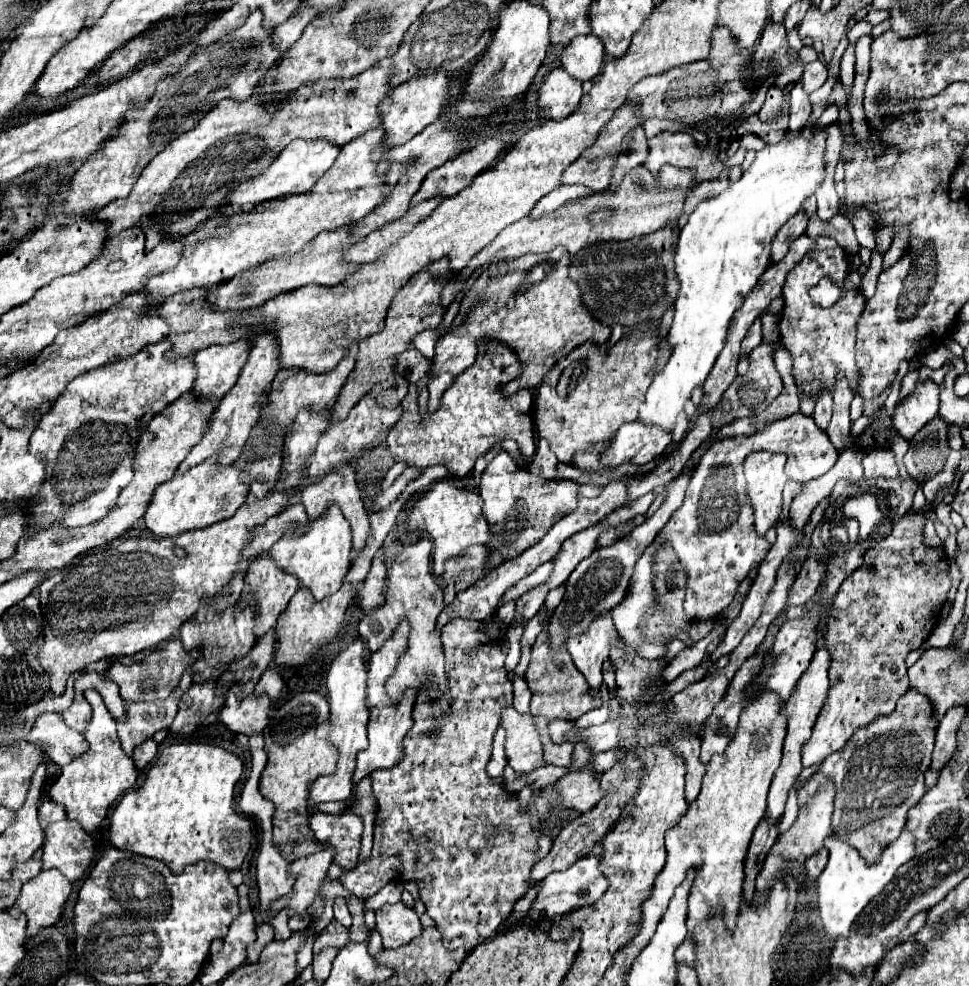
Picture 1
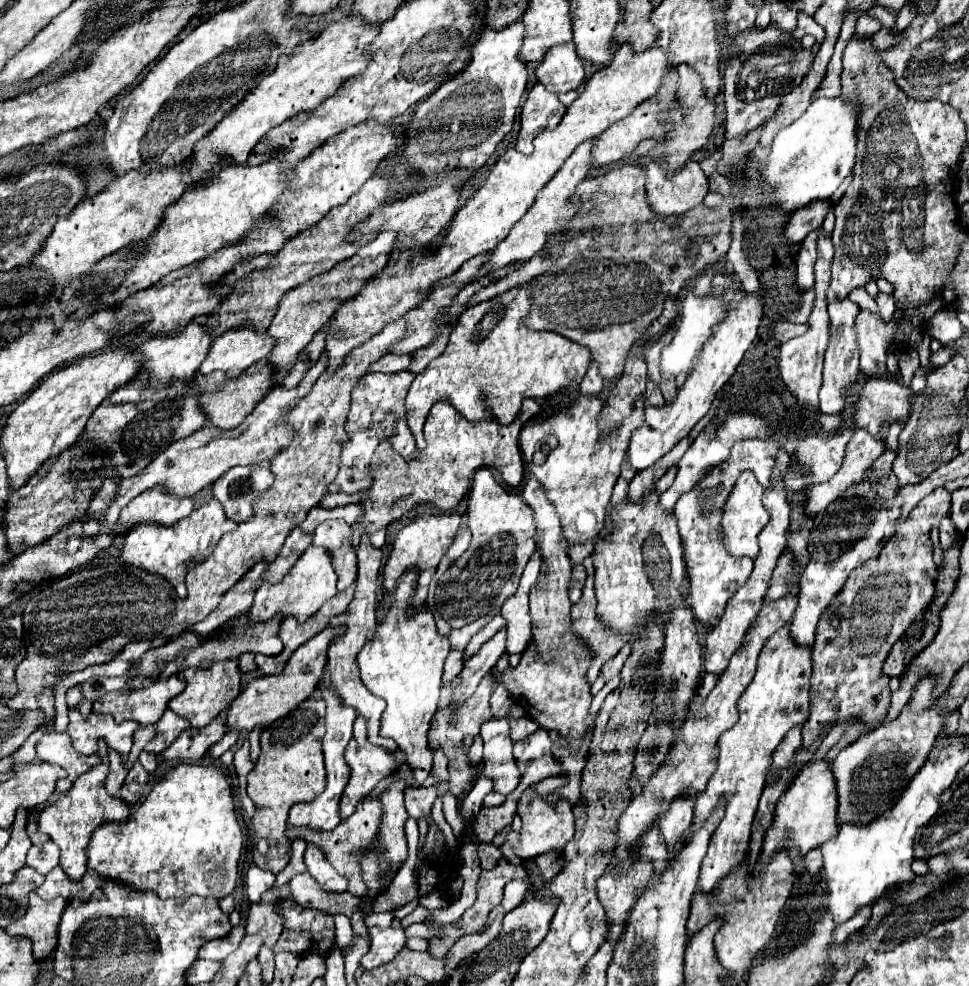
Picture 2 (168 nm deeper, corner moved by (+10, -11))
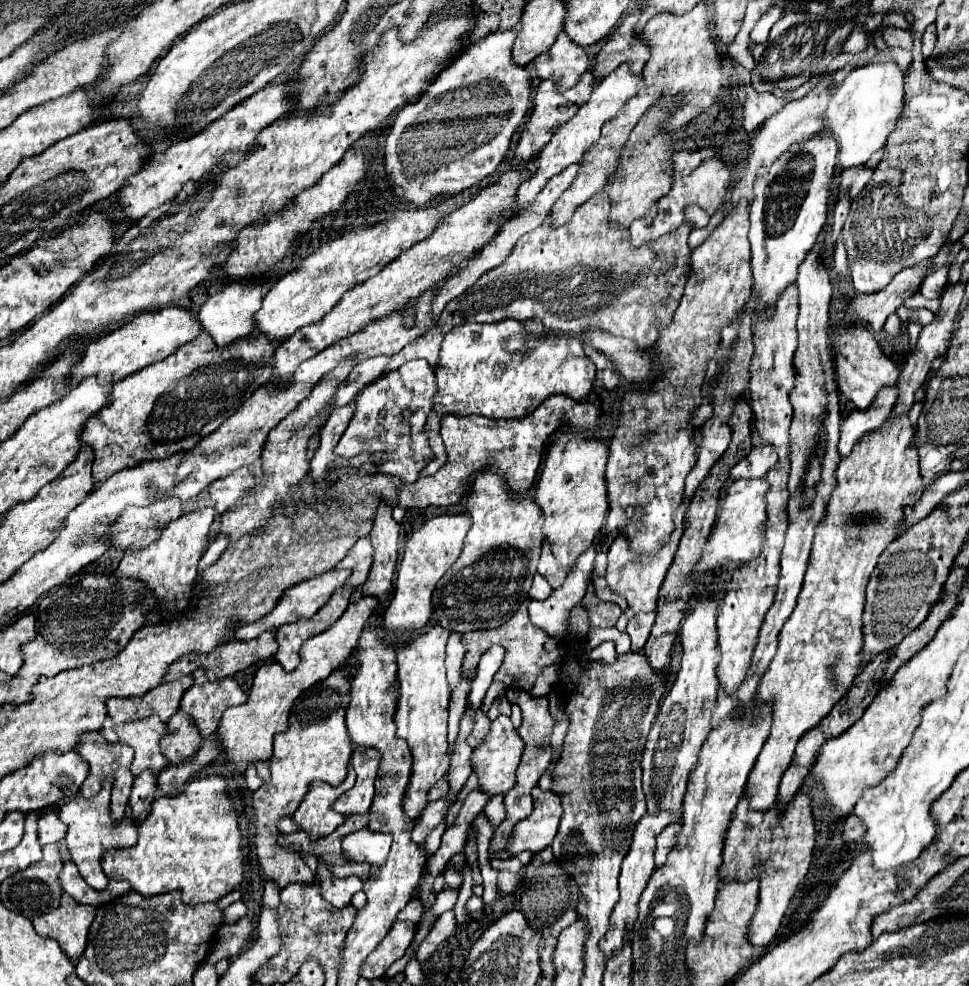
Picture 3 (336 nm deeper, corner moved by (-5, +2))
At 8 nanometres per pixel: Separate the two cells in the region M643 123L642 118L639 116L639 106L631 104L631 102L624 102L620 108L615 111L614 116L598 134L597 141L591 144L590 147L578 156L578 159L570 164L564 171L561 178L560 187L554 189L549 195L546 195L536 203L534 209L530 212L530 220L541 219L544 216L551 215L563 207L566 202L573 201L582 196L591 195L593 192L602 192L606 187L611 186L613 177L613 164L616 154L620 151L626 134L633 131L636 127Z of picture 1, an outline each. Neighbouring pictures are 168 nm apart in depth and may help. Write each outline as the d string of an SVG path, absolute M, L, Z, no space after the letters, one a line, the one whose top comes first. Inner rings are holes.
M624 102L624 104L615 111L613 118L602 127L598 134L597 141L594 141L594 144L587 147L587 149L578 156L578 159L567 167L562 175L561 184L580 184L588 188L591 193L602 192L606 187L611 186L613 164L616 154L620 151L623 140L627 136L626 134L633 131L642 123L643 120L639 116L639 106L635 106L631 104L631 102Z
M560 184L560 187L554 189L549 195L542 197L542 199L536 203L534 209L530 212L529 218L530 220L541 219L544 216L551 215L560 207L563 207L566 202L588 195L591 195L591 192L583 185Z

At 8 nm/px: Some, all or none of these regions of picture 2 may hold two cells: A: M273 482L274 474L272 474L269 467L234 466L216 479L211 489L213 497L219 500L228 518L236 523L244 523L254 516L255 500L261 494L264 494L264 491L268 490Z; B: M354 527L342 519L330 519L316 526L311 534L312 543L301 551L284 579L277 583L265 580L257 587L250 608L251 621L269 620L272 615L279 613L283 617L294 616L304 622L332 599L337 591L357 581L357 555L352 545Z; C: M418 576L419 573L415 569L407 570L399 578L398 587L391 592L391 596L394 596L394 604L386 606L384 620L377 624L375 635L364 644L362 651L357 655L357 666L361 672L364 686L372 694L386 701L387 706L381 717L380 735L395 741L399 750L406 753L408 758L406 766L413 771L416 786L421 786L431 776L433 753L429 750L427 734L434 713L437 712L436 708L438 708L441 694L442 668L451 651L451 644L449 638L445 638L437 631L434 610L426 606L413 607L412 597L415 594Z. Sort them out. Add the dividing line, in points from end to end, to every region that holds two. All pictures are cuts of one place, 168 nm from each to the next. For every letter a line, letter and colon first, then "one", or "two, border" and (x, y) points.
A: one
B: two, border (312, 543), (326, 546), (329, 549), (332, 567), (337, 578), (337, 590)
C: one

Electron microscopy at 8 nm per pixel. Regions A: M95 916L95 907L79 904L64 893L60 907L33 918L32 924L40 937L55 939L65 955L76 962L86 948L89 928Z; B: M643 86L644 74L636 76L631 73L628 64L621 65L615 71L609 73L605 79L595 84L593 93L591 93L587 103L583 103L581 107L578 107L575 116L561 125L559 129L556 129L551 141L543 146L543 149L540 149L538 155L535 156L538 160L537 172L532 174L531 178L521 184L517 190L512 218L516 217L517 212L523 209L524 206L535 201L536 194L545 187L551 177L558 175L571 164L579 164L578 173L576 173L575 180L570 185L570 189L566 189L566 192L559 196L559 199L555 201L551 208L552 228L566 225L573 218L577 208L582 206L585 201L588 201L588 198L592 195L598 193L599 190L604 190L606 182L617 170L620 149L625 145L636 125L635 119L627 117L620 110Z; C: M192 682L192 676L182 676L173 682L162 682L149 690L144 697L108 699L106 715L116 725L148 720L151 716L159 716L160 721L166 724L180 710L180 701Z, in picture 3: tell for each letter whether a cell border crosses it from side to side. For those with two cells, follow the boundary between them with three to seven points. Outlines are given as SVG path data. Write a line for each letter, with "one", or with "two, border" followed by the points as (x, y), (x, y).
A: one
B: two, border (619, 112), (600, 128), (598, 139), (582, 155), (578, 163)
C: one

